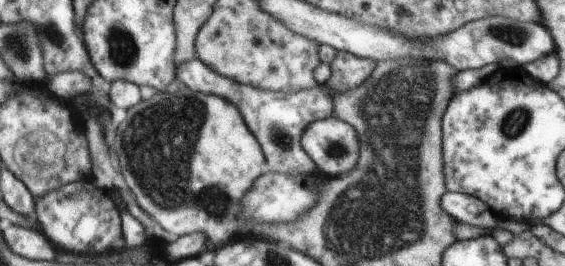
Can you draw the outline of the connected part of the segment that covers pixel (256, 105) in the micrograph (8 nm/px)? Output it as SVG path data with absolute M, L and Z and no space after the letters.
M194 56L188 62L182 62L175 76L192 91L204 94L214 94L231 101L239 108L247 128L257 138L264 153L265 170L280 172L284 176L314 177L318 173L314 161L304 152L300 139L303 132L316 120L324 120L335 111L335 97L330 96L324 88L308 88L300 91L266 91L239 84L238 81L220 76L212 72L198 57Z

